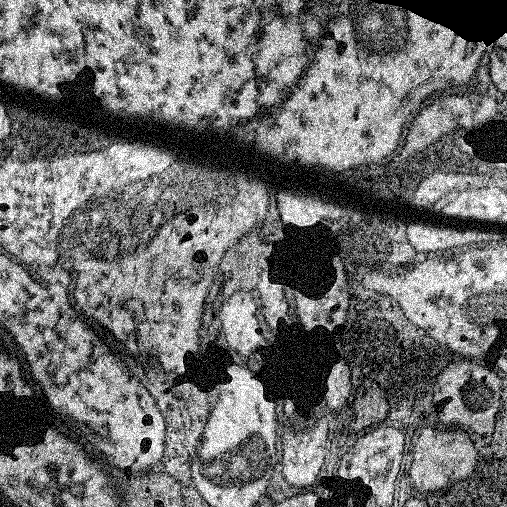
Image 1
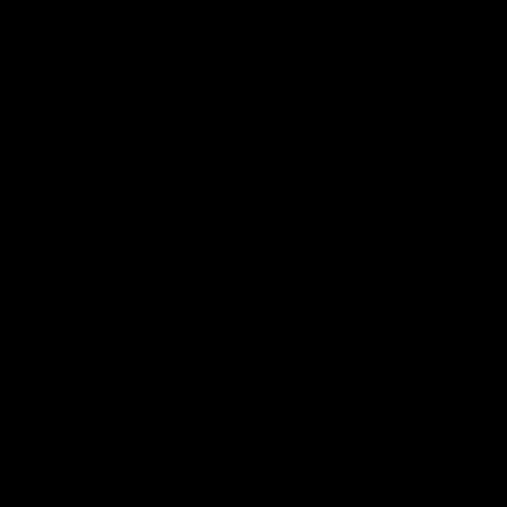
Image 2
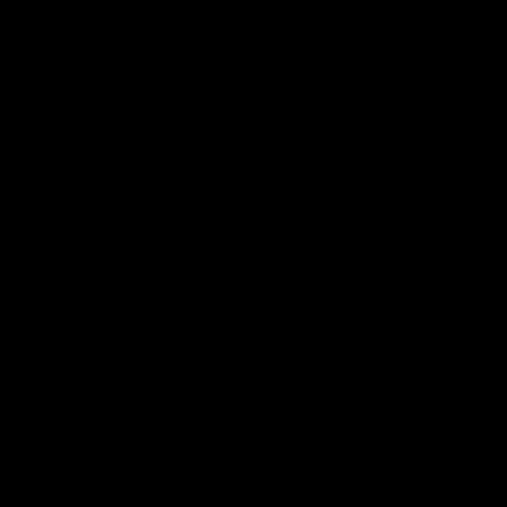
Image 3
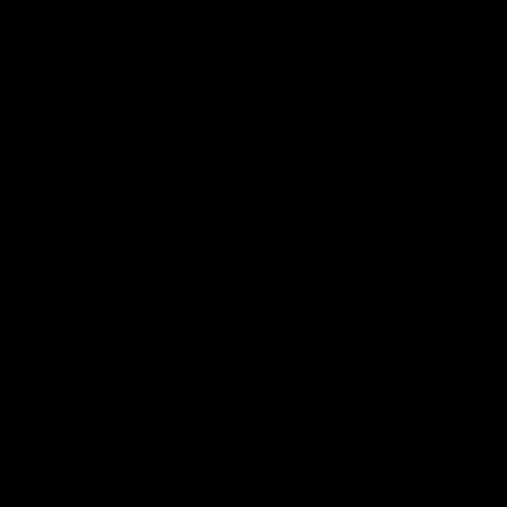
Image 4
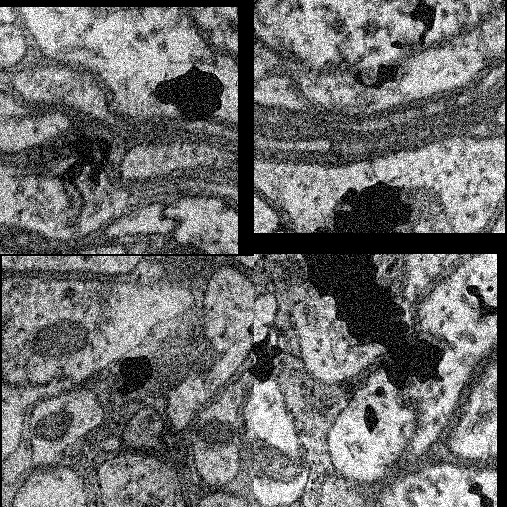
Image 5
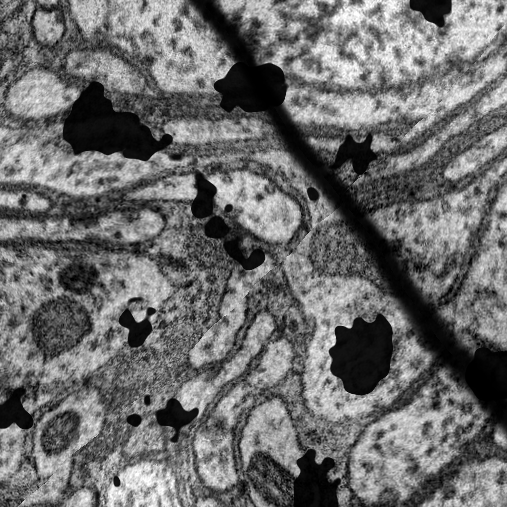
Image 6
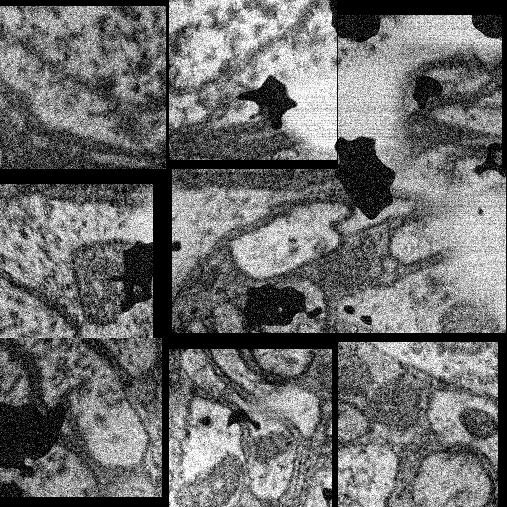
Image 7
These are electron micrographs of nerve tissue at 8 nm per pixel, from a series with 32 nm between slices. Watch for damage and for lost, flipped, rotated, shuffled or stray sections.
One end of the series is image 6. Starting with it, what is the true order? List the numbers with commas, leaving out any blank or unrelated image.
6, 1, 5, 7

